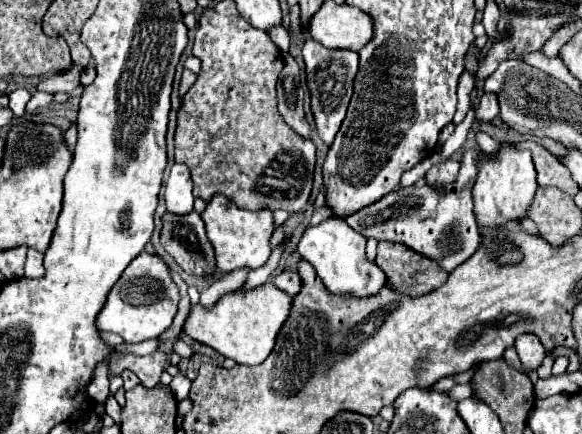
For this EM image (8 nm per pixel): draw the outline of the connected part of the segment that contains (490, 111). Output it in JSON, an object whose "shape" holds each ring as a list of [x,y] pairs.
{"shape":[[[484,93],[480,99],[480,105],[476,107],[476,119],[478,121],[492,121],[494,117],[498,117],[498,113],[500,113],[498,97],[494,93]]]}

